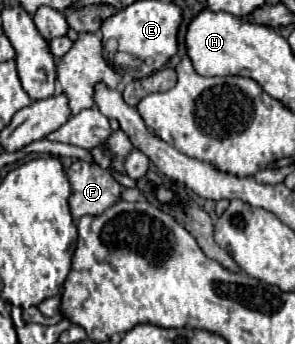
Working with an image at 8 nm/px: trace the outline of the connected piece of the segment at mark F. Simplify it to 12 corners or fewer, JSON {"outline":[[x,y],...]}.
{"outline":[[72,163],[74,219],[102,215],[126,191],[108,169]]}

